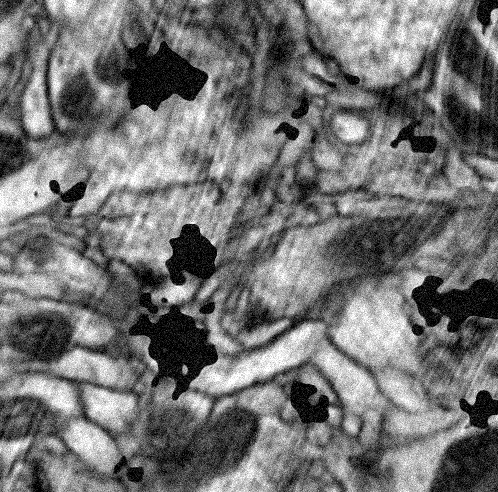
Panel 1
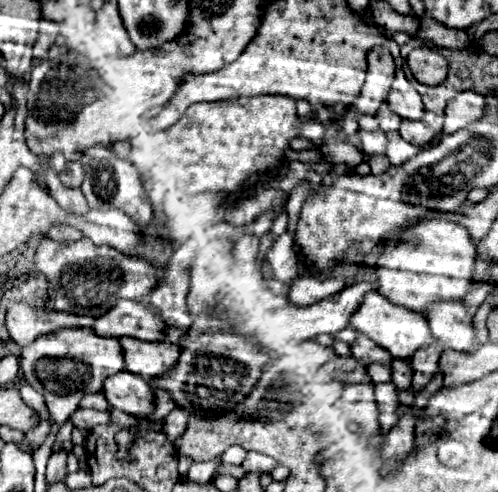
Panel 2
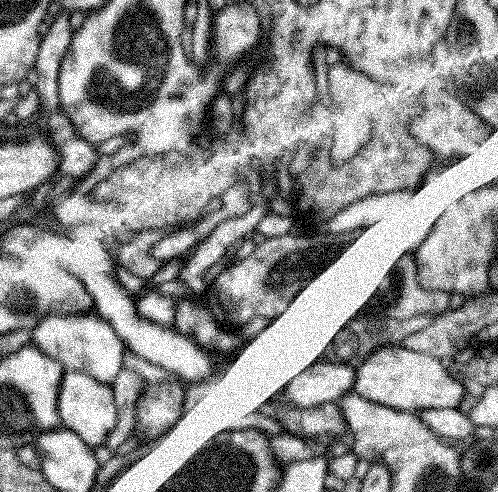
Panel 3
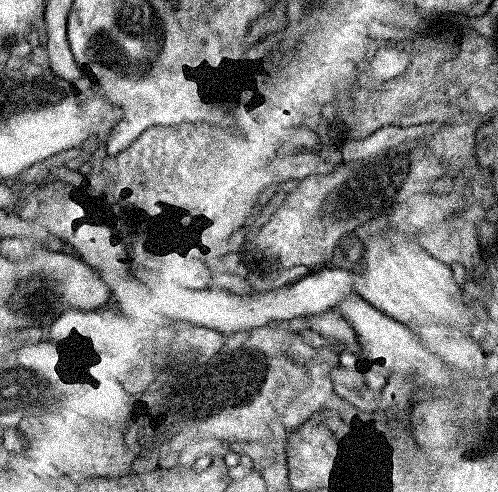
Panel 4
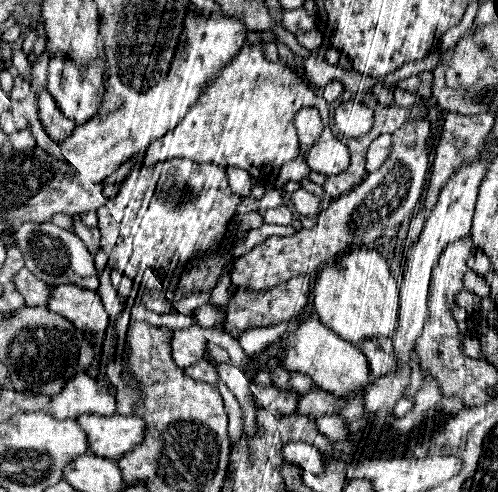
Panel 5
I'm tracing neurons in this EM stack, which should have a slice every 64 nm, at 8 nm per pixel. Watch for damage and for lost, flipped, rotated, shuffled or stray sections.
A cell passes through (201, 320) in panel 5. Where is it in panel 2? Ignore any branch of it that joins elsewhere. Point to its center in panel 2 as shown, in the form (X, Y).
(285, 259)

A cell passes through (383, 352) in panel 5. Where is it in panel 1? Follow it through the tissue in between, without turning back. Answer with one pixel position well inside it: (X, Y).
(406, 392)

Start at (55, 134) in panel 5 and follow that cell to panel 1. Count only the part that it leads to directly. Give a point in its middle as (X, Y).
(36, 116)

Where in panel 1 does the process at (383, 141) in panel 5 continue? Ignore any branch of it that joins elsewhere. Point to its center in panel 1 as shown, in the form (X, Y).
(402, 184)

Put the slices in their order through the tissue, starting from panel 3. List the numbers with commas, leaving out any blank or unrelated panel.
3, 4, 1, 2, 5

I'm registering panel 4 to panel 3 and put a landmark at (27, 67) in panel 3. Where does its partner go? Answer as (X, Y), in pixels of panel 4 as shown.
(36, 26)

